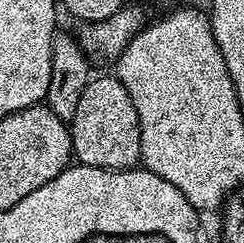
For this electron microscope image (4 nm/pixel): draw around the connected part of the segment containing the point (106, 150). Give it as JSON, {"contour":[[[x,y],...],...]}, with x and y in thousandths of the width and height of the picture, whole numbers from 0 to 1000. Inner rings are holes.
{"contour":[[[471,309],[365,325],[352,370],[336,370],[336,407],[320,453],[287,498],[295,551],[295,638],[352,683],[418,700],[496,708],[574,675],[574,506],[566,453],[516,387],[516,354]]]}

